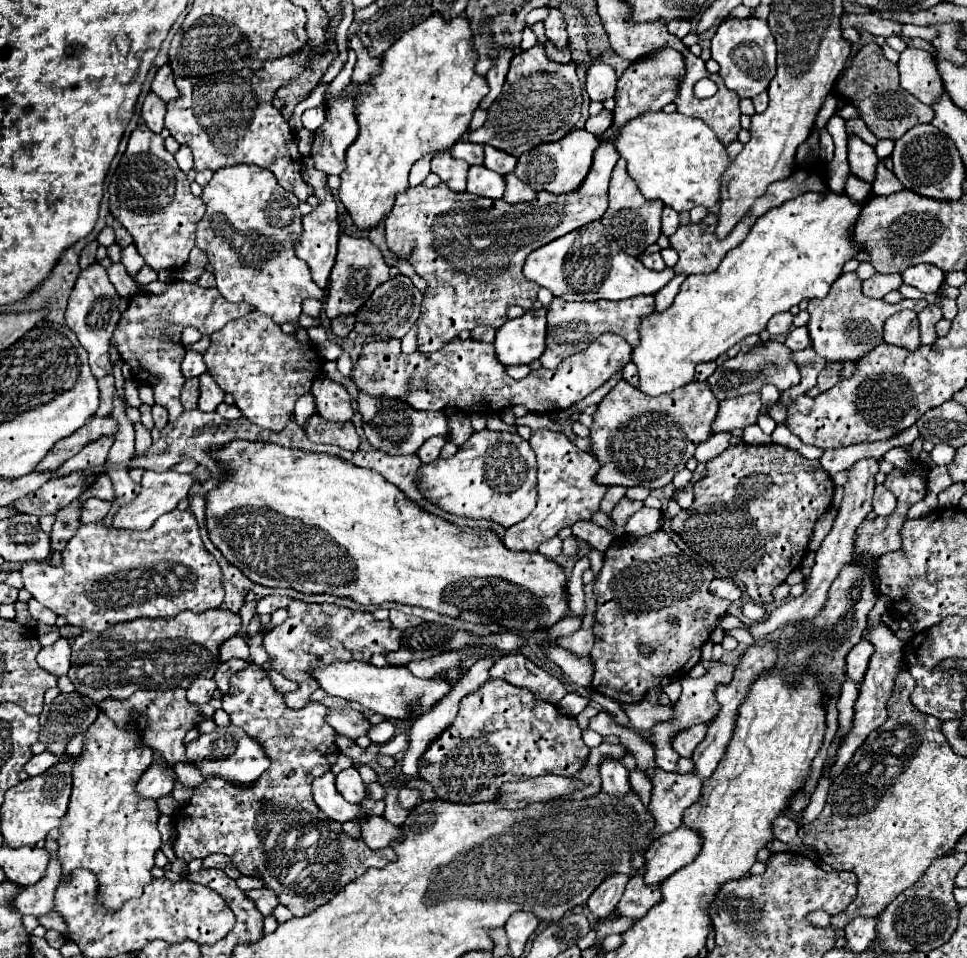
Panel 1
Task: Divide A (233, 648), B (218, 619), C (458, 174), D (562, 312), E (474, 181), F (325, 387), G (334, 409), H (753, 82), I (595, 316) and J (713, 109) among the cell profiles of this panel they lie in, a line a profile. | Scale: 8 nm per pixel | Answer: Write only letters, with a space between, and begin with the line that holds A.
A
B
C
D I
E
F G
H
J

